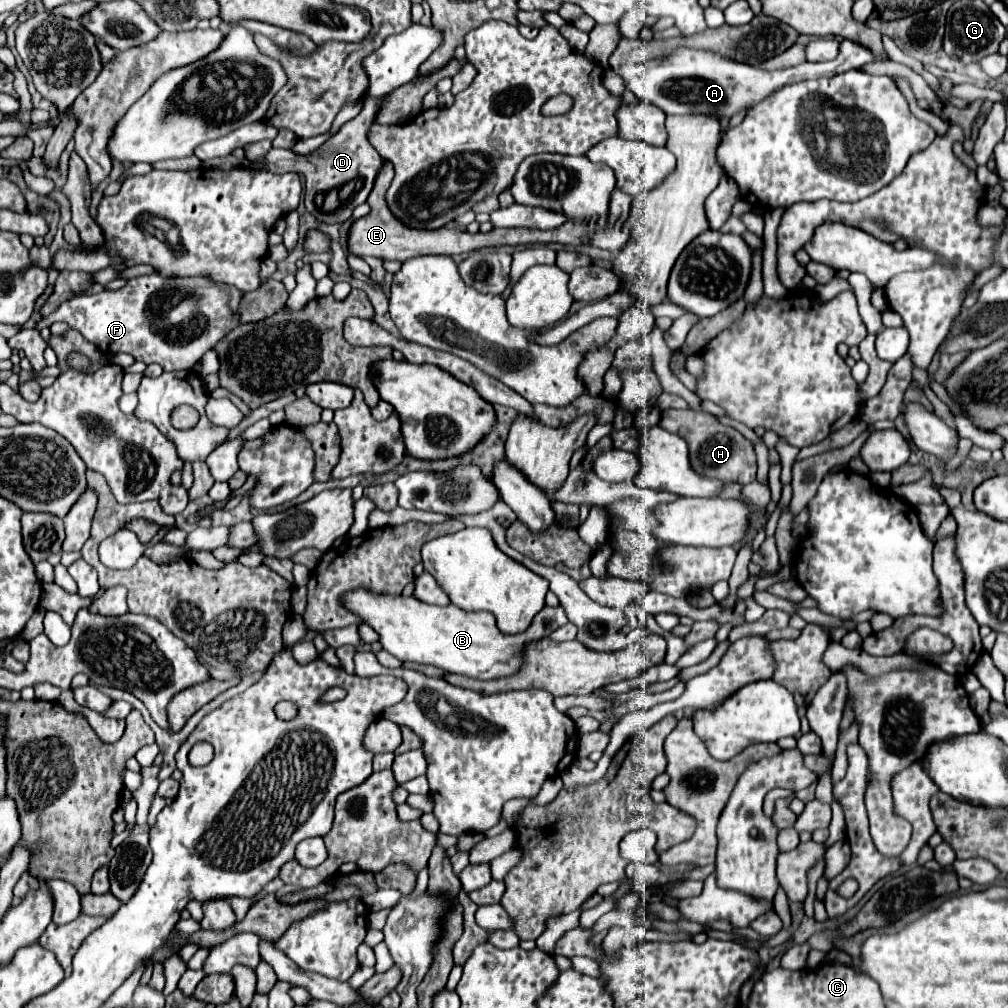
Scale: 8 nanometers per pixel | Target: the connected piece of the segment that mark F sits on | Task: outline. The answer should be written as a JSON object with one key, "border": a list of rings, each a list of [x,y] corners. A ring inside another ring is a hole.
{"border":[[[150,274],[132,278],[126,282],[124,288],[118,290],[102,290],[98,294],[76,296],[72,300],[66,300],[36,328],[42,330],[54,322],[66,322],[70,328],[78,330],[88,342],[92,342],[102,354],[112,356],[118,352],[128,352],[144,364],[158,362],[164,370],[190,370],[196,364],[196,360],[204,356],[204,352],[212,350],[224,336],[228,336],[240,324],[238,304],[242,302],[242,296],[244,292],[236,286],[214,282],[208,276],[164,278],[160,274]]]}

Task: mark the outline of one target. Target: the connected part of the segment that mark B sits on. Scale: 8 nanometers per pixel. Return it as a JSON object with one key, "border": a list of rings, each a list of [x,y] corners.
{"border":[[[368,590],[346,594],[346,606],[370,624],[380,634],[380,644],[386,652],[402,662],[432,664],[444,672],[462,674],[478,680],[496,680],[516,674],[522,668],[522,650],[536,640],[548,638],[556,628],[568,624],[562,606],[544,606],[532,624],[520,634],[502,634],[496,620],[488,612],[464,612],[458,606],[432,606],[414,596],[376,596]]]}

